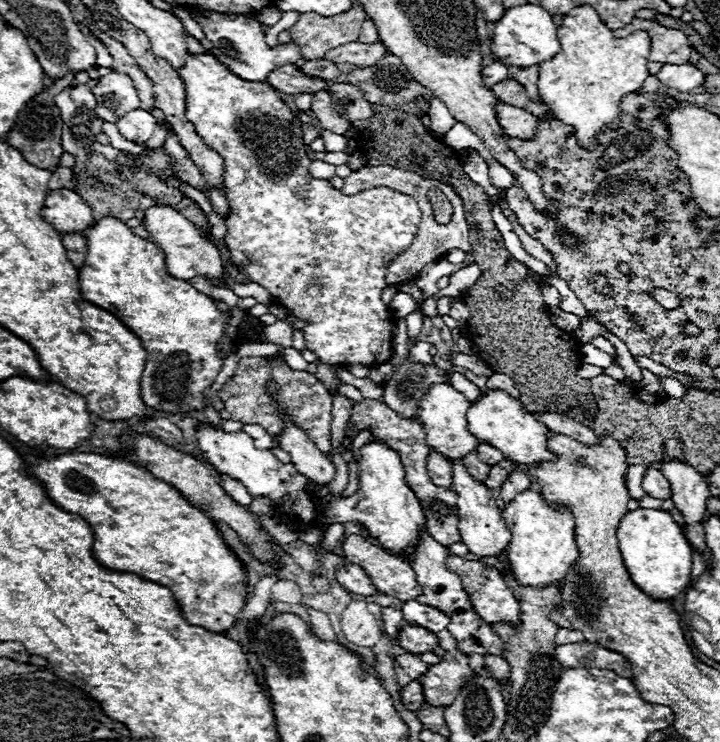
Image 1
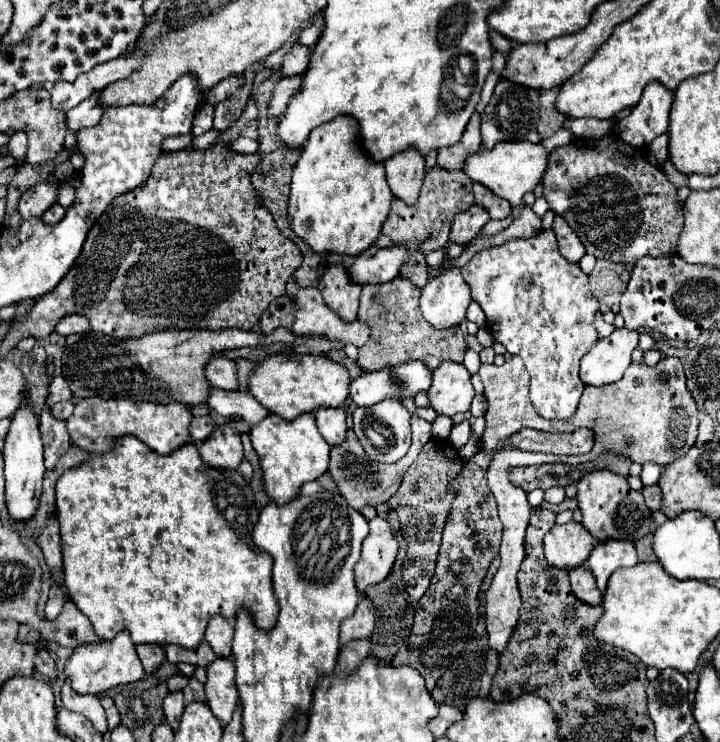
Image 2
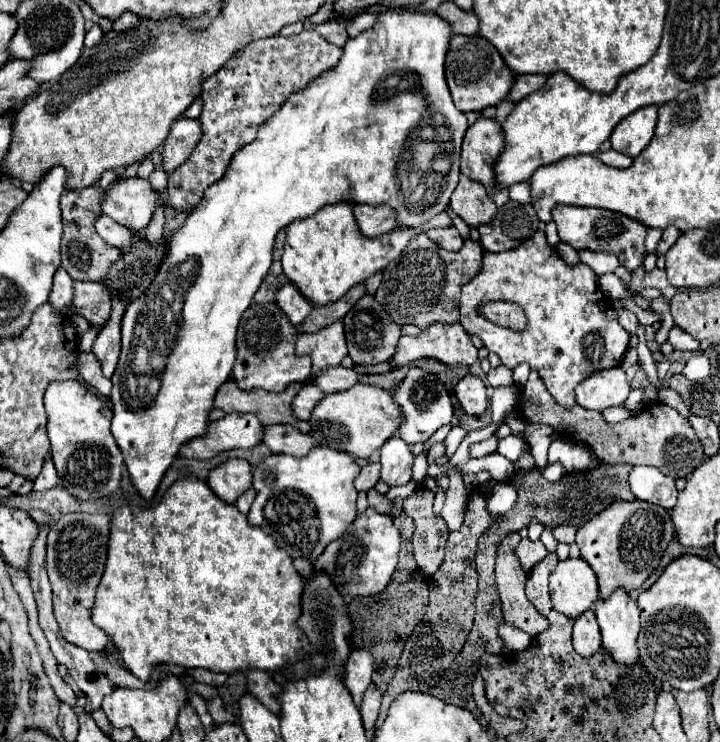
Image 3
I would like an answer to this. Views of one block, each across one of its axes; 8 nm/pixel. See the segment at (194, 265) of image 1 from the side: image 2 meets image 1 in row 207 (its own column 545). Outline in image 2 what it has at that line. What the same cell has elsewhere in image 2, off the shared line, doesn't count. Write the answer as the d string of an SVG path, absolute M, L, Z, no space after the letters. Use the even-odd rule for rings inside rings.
M498 142L492 150L486 150L484 146L476 152L466 156L462 170L478 184L490 188L496 192L496 196L508 200L514 208L522 202L522 196L526 192L532 192L536 184L542 180L544 170L548 164L548 152L542 144L532 142Z

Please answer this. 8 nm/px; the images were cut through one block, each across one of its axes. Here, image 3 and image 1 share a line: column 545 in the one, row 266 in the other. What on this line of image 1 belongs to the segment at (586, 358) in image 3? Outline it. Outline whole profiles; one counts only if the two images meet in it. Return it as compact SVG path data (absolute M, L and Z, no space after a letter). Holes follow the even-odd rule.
M190 54L186 60L186 66L180 70L180 76L186 84L186 118L194 124L198 136L210 144L210 148L218 150L218 154L224 158L224 188L226 188L226 198L230 204L230 214L226 218L226 244L232 254L232 262L242 268L246 278L250 282L256 282L264 286L278 304L286 306L290 312L294 312L296 318L308 322L308 326L302 330L306 338L306 348L312 350L322 364L366 364L366 366L380 366L390 360L392 354L392 328L394 328L394 316L388 312L388 306L382 302L382 290L386 288L386 262L390 262L398 252L406 250L410 242L414 240L414 234L420 224L420 210L418 204L412 196L404 196L400 192L394 192L390 188L372 188L366 192L360 192L356 196L346 196L342 190L336 190L330 186L328 180L320 180L310 176L310 158L306 150L300 146L304 144L302 140L302 128L294 112L288 108L288 104L278 98L276 90L266 84L266 82L248 82L248 80L238 80L226 66L222 66L212 54Z

